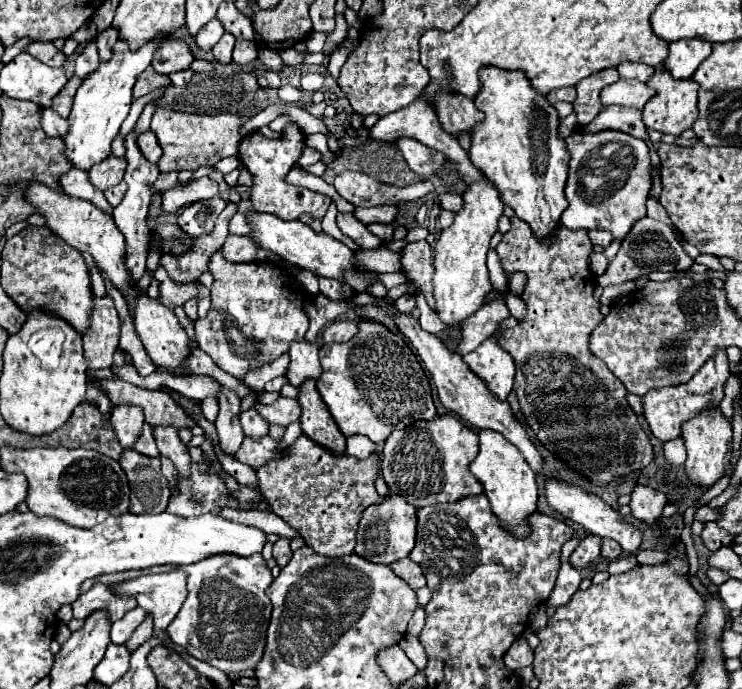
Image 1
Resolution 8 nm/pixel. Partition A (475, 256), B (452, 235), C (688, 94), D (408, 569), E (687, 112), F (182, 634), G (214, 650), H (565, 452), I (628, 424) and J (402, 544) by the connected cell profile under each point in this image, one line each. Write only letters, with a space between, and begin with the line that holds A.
A B
C E
D
F G
H I
J

